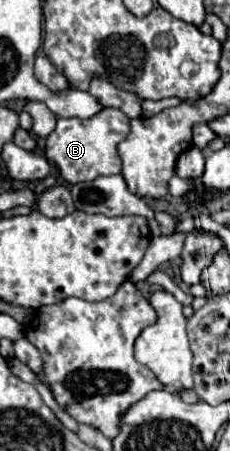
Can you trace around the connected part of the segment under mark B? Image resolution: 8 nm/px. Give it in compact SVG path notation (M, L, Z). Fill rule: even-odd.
M103 108L99 114L81 120L81 118L57 118L57 126L55 130L47 136L47 144L45 144L45 156L47 160L55 162L59 166L61 176L69 182L69 184L77 184L77 182L89 182L97 176L109 176L109 174L119 174L121 172L121 160L117 154L117 144L127 136L129 132L129 118L117 110L117 108Z

